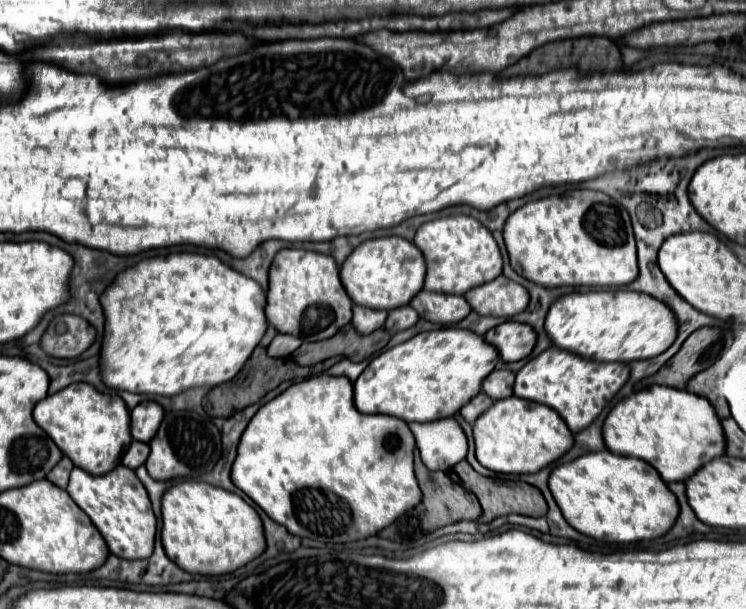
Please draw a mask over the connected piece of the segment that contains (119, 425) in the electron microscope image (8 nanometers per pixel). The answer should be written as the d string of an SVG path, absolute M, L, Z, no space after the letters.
M70 384L68 388L46 396L34 406L34 422L54 440L54 444L66 454L74 466L94 476L114 470L126 446L130 446L130 412L120 398L104 396L90 384Z

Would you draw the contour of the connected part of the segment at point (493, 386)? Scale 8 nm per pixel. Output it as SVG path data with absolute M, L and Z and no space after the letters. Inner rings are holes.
M494 370L488 374L488 378L482 382L482 390L492 398L492 400L502 400L512 396L512 386L514 386L514 374L510 370Z

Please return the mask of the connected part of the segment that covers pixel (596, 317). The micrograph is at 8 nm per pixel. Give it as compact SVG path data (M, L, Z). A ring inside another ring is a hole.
M600 290L572 292L558 298L546 316L546 332L554 346L598 362L648 360L672 346L678 320L660 300L644 292Z

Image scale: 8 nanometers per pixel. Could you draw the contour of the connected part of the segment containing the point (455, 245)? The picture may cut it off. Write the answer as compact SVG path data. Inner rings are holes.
M446 216L422 224L416 230L414 244L426 260L424 288L446 294L466 294L470 288L492 282L502 274L502 256L492 234L470 216Z

